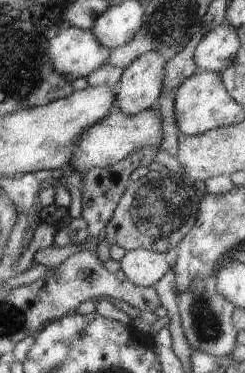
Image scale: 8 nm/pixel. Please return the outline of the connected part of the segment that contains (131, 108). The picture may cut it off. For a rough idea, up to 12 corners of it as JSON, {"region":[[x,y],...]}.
{"region":[[151,51],[124,68],[114,107],[130,117],[157,106],[166,62]]}

